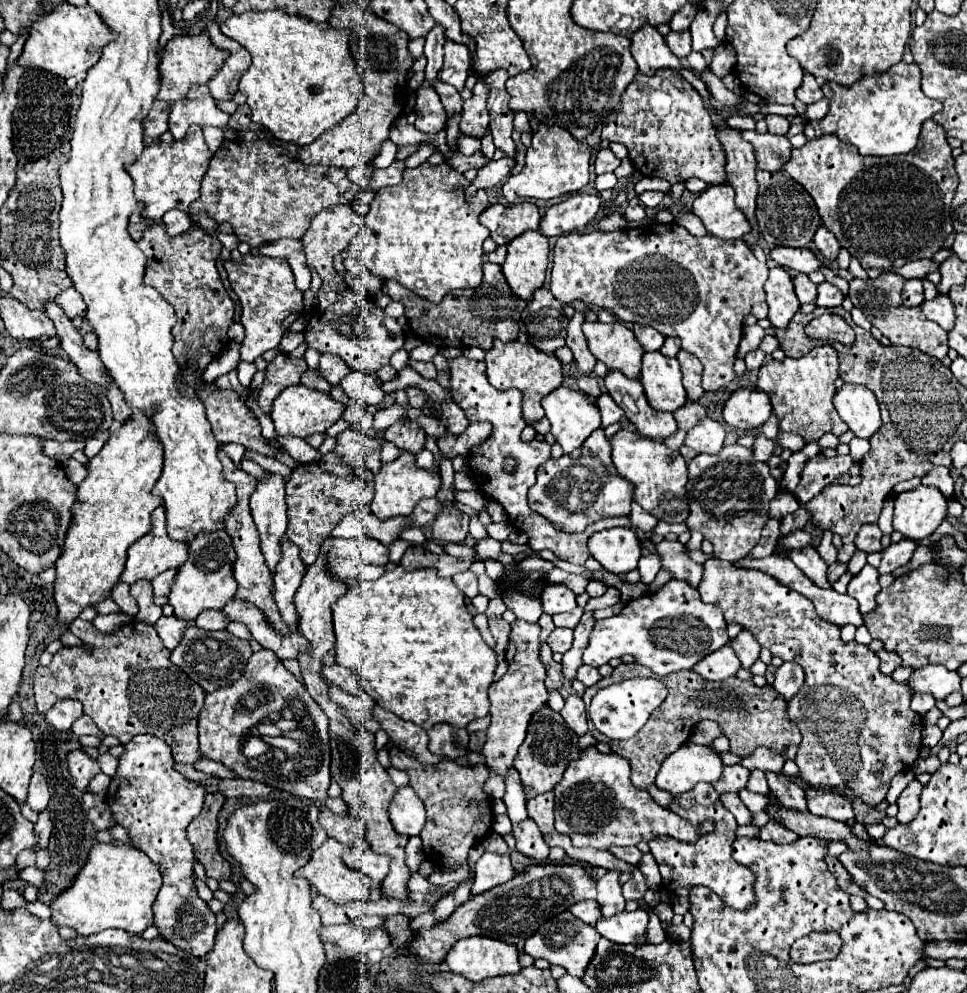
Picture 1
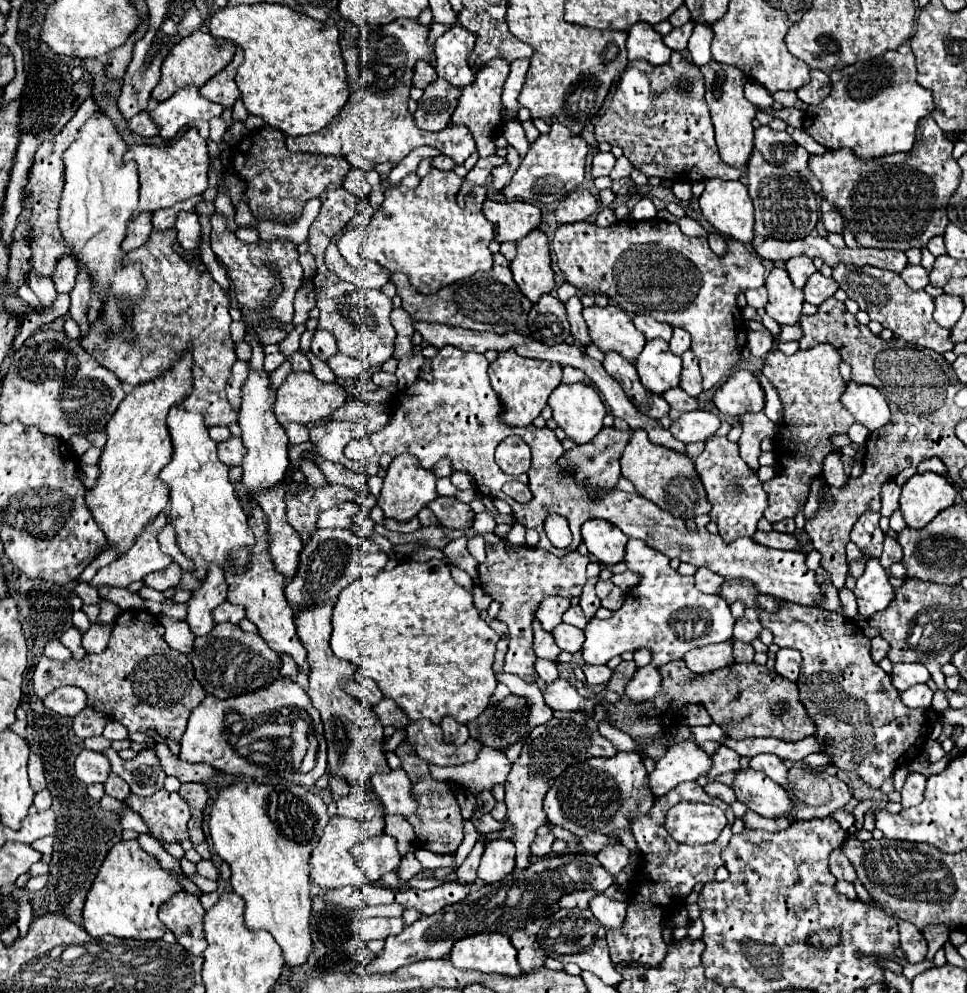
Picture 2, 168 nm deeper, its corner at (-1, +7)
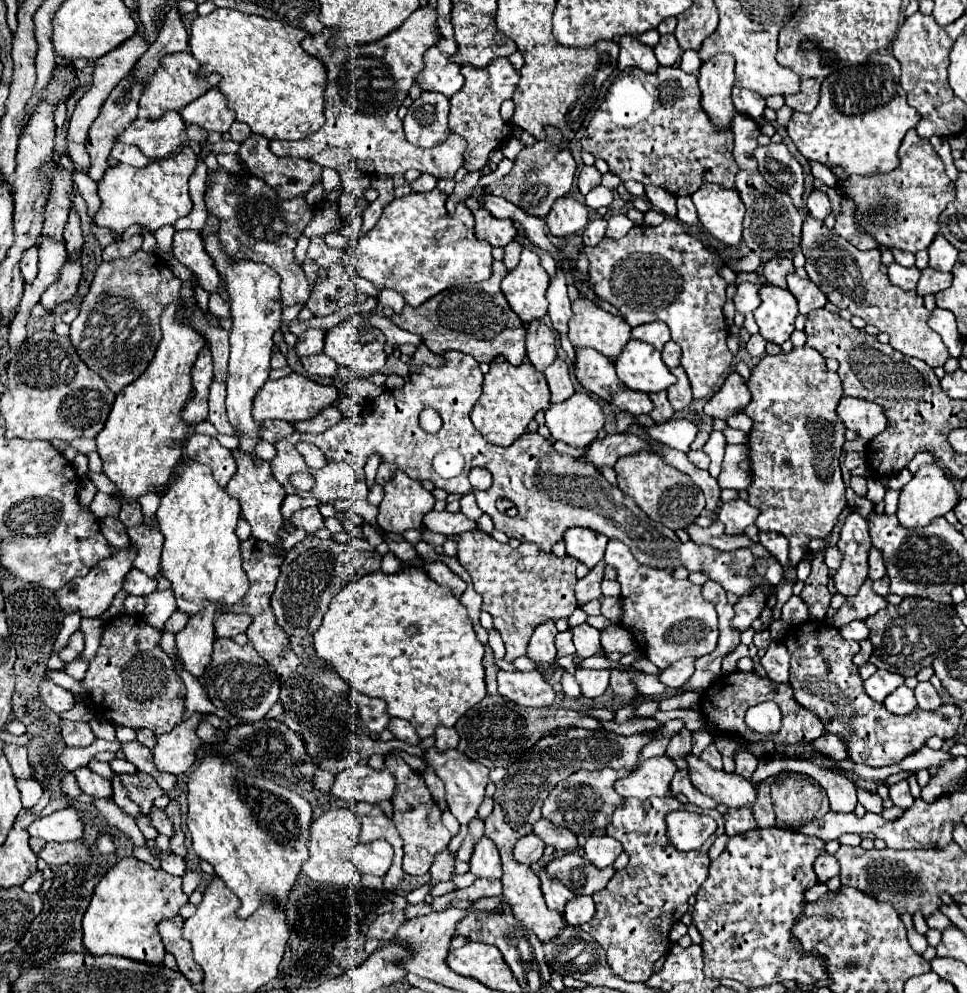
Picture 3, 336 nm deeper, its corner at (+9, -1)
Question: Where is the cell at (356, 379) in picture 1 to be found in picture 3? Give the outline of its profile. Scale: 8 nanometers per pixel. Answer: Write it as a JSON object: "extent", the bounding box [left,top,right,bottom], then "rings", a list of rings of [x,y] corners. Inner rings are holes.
{"extent":[301,353,337,377],"rings":[[[325,353],[319,355],[311,355],[311,357],[303,357],[301,359],[303,367],[309,371],[309,375],[319,375],[319,377],[333,377],[337,371],[337,363],[327,357]]]}

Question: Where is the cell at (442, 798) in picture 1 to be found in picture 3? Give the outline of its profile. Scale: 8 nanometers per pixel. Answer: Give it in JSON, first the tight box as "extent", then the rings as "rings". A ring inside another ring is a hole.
{"extent":[385,755,451,875],"rings":[[[399,755],[385,757],[385,767],[393,773],[397,785],[391,797],[393,803],[393,823],[405,841],[405,857],[403,857],[403,871],[409,875],[425,875],[429,873],[429,867],[437,855],[437,851],[443,851],[445,845],[451,841],[449,829],[441,821],[441,809],[429,795],[429,789],[423,781],[423,775],[413,771]]]}

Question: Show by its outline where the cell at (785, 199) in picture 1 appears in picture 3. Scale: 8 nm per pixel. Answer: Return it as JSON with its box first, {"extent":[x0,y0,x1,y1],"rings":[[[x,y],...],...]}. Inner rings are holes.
{"extent":[731,115,803,261],"rings":[[[733,115],[733,123],[731,123],[731,131],[735,135],[735,161],[739,163],[739,173],[735,177],[735,189],[739,191],[747,213],[745,213],[745,229],[743,229],[743,241],[745,245],[757,253],[763,261],[773,259],[785,251],[793,251],[799,241],[801,241],[801,225],[803,219],[801,215],[795,211],[793,203],[789,201],[789,195],[785,193],[777,193],[777,189],[769,187],[763,179],[763,175],[757,169],[757,159],[753,157],[753,151],[757,147],[757,135],[759,135],[759,125],[757,121],[753,121],[747,115]]]}

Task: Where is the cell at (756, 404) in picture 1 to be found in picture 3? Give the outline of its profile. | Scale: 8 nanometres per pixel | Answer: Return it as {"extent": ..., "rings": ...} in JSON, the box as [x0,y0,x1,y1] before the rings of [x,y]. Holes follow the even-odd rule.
{"extent":[705,373,751,419],"rings":[[[729,373],[723,387],[705,403],[705,413],[713,419],[727,419],[741,413],[751,401],[751,393],[739,373]]]}

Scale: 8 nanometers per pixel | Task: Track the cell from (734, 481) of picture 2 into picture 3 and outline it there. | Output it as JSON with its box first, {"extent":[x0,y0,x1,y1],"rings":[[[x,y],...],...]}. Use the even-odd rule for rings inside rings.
{"extent":[719,499,759,535],"rings":[[[735,499],[735,501],[723,503],[719,511],[719,521],[725,525],[727,535],[739,535],[747,525],[755,523],[757,515],[759,515],[757,507],[751,507],[747,501]]]}

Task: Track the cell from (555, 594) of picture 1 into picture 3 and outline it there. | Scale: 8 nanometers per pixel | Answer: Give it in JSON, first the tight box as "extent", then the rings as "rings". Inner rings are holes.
{"extent":[527,623,557,679],"rings":[[[543,623],[543,627],[537,627],[537,633],[533,633],[529,647],[527,647],[527,657],[535,663],[535,669],[545,677],[551,679],[555,673],[553,663],[557,661],[557,651],[553,645],[553,639],[557,635],[555,623]]]}

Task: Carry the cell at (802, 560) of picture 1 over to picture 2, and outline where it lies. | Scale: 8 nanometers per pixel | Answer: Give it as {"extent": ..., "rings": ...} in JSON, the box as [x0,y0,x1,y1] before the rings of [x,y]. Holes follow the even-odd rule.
{"extent":[753,531,801,551],"rings":[[[757,531],[757,535],[753,535],[753,539],[761,545],[767,545],[767,547],[773,547],[773,549],[801,551],[801,541],[793,533],[779,533],[779,531],[763,533],[763,531]]]}

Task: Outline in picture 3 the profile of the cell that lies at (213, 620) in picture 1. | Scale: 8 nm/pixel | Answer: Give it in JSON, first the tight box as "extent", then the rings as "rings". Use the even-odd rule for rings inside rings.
{"extent":[215,613,253,637],"rings":[[[225,613],[215,617],[215,635],[217,637],[235,637],[237,633],[245,633],[253,619],[245,613]]]}

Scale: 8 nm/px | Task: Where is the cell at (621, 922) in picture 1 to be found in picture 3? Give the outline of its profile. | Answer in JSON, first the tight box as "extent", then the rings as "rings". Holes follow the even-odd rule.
{"extent":[563,897,595,925],"rings":[[[575,897],[571,899],[567,905],[565,905],[565,911],[563,911],[563,917],[569,925],[581,925],[581,923],[589,923],[589,919],[593,917],[593,911],[595,911],[595,903],[591,897]]]}

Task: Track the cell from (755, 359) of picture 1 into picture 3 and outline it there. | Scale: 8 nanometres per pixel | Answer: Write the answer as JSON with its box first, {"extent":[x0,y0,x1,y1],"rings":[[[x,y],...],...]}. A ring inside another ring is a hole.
{"extent":[745,333,765,357],"rings":[[[759,333],[751,335],[751,339],[747,341],[745,349],[749,351],[751,357],[763,357],[763,355],[765,355],[765,339],[763,339]]]}

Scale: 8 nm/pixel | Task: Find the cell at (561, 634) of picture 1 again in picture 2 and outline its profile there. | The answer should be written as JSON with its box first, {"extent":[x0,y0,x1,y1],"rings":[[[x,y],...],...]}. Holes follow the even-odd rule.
{"extent":[551,623,585,653],"rings":[[[565,623],[557,625],[551,631],[551,635],[553,635],[557,647],[563,649],[563,651],[569,651],[569,653],[581,651],[581,645],[583,645],[583,639],[585,639],[585,635],[583,635],[581,629],[577,629],[573,625],[565,625]]]}

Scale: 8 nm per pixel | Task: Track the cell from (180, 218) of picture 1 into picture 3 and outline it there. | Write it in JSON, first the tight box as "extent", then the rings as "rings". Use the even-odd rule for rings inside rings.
{"extent":[173,231,219,293],"rings":[[[177,231],[173,237],[173,255],[199,277],[199,285],[207,293],[219,293],[219,273],[203,249],[199,231]]]}

